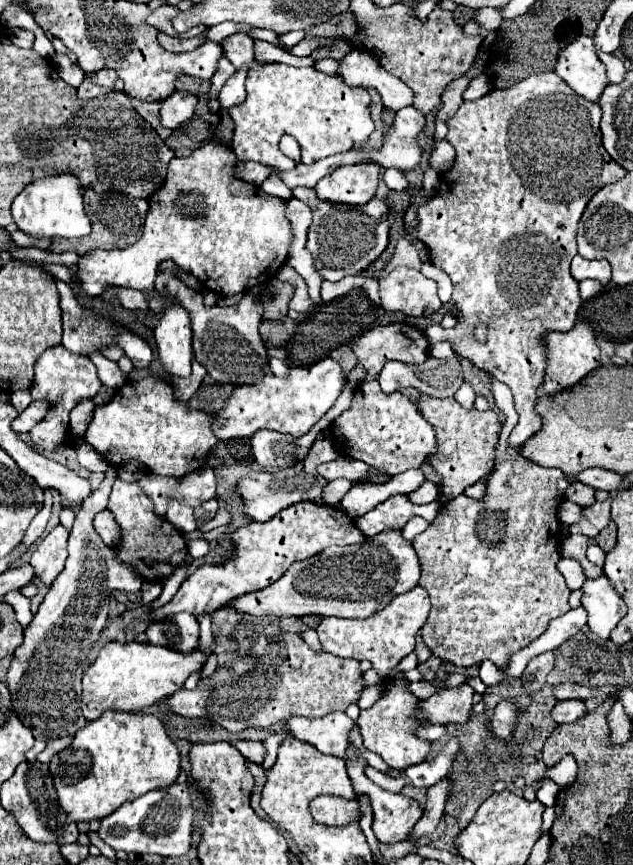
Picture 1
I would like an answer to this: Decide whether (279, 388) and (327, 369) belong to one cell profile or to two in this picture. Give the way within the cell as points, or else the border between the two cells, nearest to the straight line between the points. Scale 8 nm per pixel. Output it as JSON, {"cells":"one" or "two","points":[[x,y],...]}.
{"cells":"one","points":[[304,384]]}

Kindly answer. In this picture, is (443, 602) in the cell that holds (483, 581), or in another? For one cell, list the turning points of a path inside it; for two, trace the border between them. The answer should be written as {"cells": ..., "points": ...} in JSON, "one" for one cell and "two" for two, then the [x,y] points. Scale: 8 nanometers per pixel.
{"cells":"one","points":[[464,585]]}

